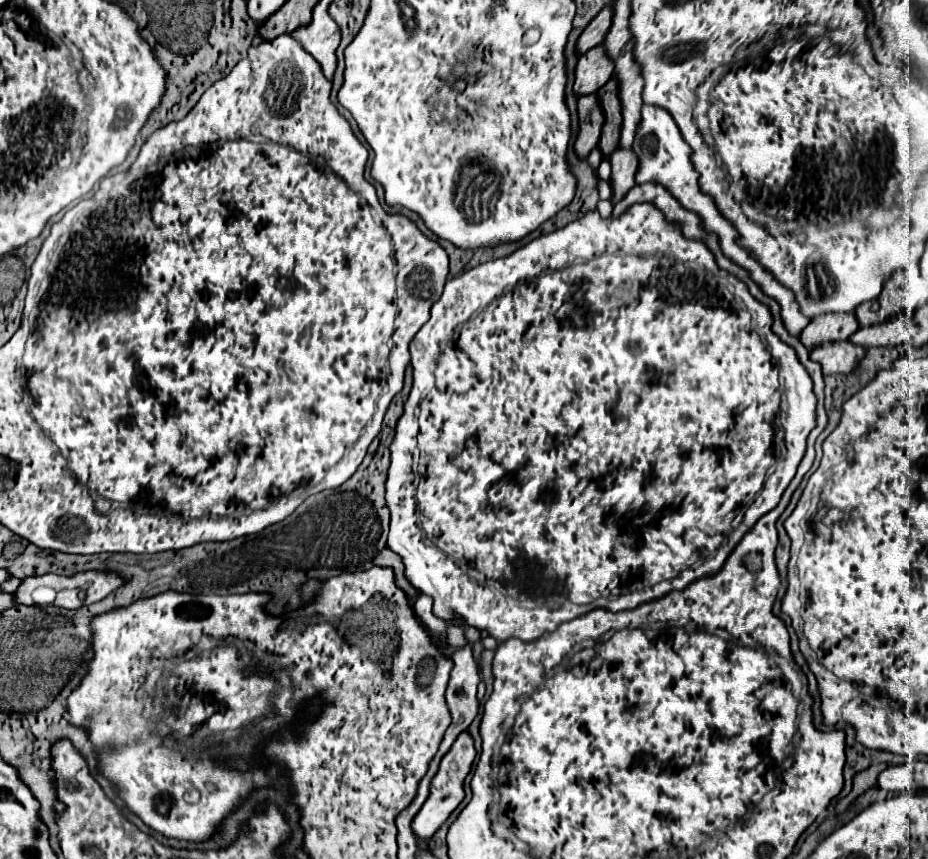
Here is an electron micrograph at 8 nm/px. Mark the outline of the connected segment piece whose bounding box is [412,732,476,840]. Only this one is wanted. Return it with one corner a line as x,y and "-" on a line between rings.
462,732
456,742
452,744
452,748
446,752
446,756
442,758
440,762
440,768
436,772
436,776
432,778
432,784
430,784
430,796
428,800
424,802
424,806
420,808
420,812
414,816
412,820
412,830
418,838
422,840
428,840
450,816
450,812
462,802
464,798
464,788
462,788
462,782
466,778
466,774
470,772
472,768
472,762
474,762
474,756
476,756
476,748
474,748
474,740
468,732

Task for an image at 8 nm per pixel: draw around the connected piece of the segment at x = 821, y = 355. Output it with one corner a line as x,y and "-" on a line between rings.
830,342
814,348
810,352
810,358
818,364
822,364
822,372
828,374
850,374
858,362
866,356
866,350
862,346
846,342

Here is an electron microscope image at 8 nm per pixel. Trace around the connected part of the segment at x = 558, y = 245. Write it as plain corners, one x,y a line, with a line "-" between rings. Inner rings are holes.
634,204
620,218
602,220
596,210
588,212
584,218
532,240
506,258
490,260
446,282
440,300
432,304
430,320
410,342
412,392
404,404
404,414
398,420
396,436
390,446
392,462
386,482
386,502
390,508
388,546
404,558
406,578
412,586
434,598
434,614
438,618
448,620
450,614
456,612
466,620
466,624
478,630
488,630
488,634
498,642
512,636
528,642
536,640
544,632
556,630
560,622
572,620
592,608
611,612
636,608
640,602
660,598
670,590
682,590
696,578
718,572
754,522
778,506
782,492
794,478
800,458
804,456
806,438
816,426
816,396
812,392
812,380
806,368
798,362
796,352
780,342
775,333
772,334
773,320
769,308
748,294
740,280
720,282
720,276
726,278
726,272
718,270
712,252
700,240
682,238
678,226
666,222
654,204
-
652,254
668,256
662,258
668,268
670,282
670,288
664,290
664,294
660,294
656,286
648,286
648,282
652,282
652,274
648,274
644,266
652,266
652,262
648,262
-
778,376
784,384
784,396
788,402
782,422
786,446
784,458
778,458
774,450
780,406
-
464,450
468,450
468,490
464,490

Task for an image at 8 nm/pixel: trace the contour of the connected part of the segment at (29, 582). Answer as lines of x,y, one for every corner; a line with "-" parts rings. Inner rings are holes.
86,570
74,576
58,576
58,574
44,574
26,578
20,588
16,590
16,602
36,606
32,600
32,592
40,586
48,586
56,590
56,600
52,602
58,608
80,608
84,604
98,602
106,598
112,590
120,588
126,580
120,578
116,572
106,570

